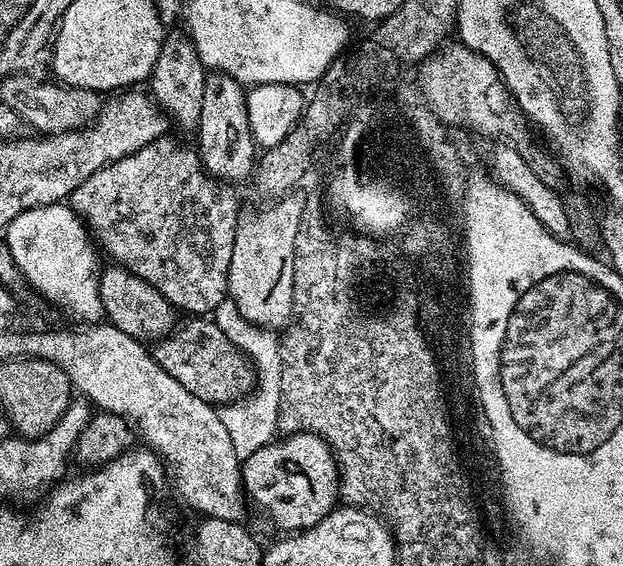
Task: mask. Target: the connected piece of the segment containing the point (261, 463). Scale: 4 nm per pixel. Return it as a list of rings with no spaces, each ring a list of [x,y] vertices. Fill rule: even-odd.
[[[303,431],[273,439],[266,447],[246,457],[241,469],[249,500],[268,513],[284,531],[312,528],[332,512],[340,499],[340,473],[335,453],[317,433]]]

